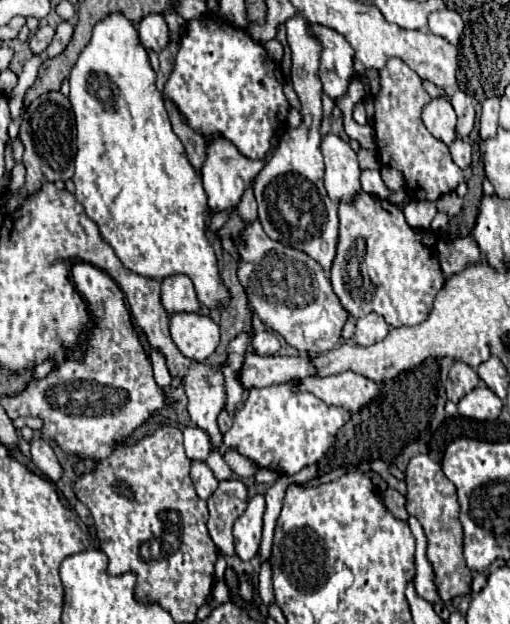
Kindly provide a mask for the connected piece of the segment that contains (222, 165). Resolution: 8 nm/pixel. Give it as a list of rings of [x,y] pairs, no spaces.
[[[280,132],[273,136],[271,149],[266,158],[263,161],[256,160],[256,162],[246,160],[246,156],[242,156],[234,148],[234,144],[226,144],[226,140],[210,140],[210,144],[206,148],[208,158],[206,158],[206,164],[202,166],[202,184],[204,184],[204,190],[206,190],[206,196],[208,196],[210,214],[218,214],[218,212],[224,212],[224,210],[236,210],[238,208],[238,202],[240,202],[244,190],[248,188],[252,178],[264,168],[264,164],[268,163],[274,148],[278,146],[278,140],[280,140]]]

